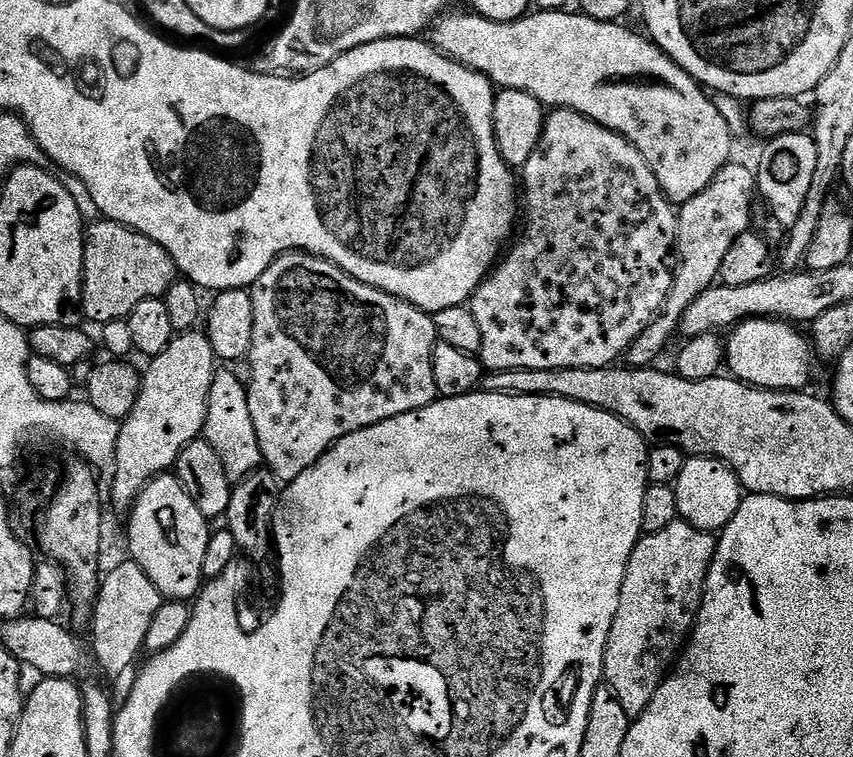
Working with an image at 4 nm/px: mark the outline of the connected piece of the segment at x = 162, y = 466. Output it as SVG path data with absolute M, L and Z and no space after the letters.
M200 330L173 335L166 350L151 357L147 364L138 402L134 402L134 410L122 421L118 434L118 470L112 485L112 504L124 513L152 479L175 469L184 447L203 433L210 386L218 370L212 342Z

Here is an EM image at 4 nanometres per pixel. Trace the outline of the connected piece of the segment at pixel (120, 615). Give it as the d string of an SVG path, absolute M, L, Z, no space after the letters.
M125 558L121 564L116 564L109 572L107 569L103 573L100 593L96 596L96 603L90 613L90 650L95 663L100 663L106 675L124 676L132 667L137 667L136 659L140 652L145 651L146 633L154 622L154 614L158 614L165 603L158 586L150 582L146 570L142 570L142 566L138 566L131 558Z

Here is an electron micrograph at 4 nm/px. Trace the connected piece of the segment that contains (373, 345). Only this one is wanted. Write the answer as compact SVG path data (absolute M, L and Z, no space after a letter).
M293 250L285 252L256 279L251 289L254 302L254 338L248 351L246 361L252 371L252 378L246 384L248 401L250 402L250 418L254 421L254 434L258 434L260 459L275 474L277 480L287 482L298 478L302 470L310 470L337 444L346 434L354 434L363 428L386 422L390 418L398 418L398 414L410 414L422 410L422 406L430 406L438 398L434 386L434 346L438 342L436 321L429 313L399 300L396 296L386 294L369 284L358 282L350 274L343 272L335 262L323 256L311 256L309 252Z

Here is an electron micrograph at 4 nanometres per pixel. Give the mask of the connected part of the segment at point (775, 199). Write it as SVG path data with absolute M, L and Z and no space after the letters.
M791 132L773 136L767 141L760 165L755 165L756 187L759 199L768 203L772 216L784 230L798 222L802 206L806 206L806 194L810 194L810 182L814 182L814 169L818 167L818 146L808 132Z

